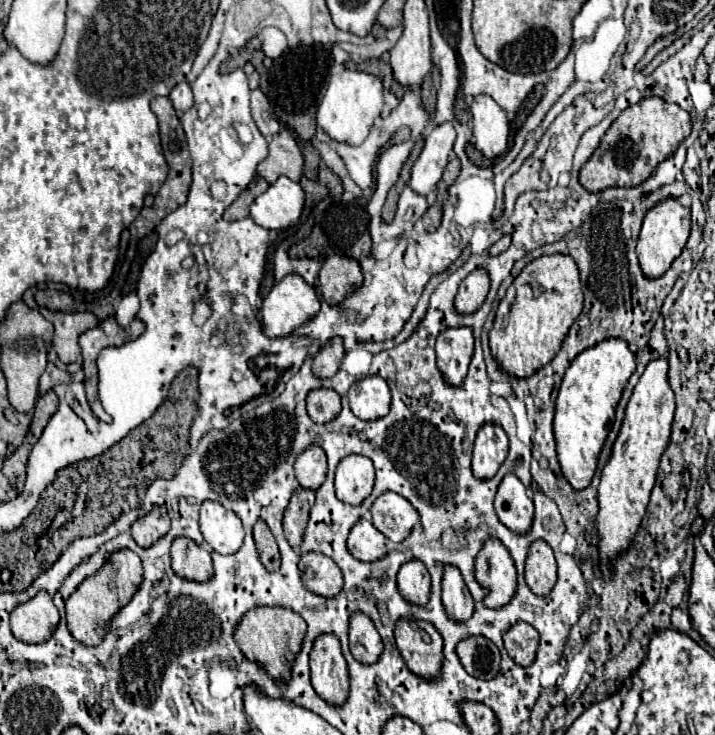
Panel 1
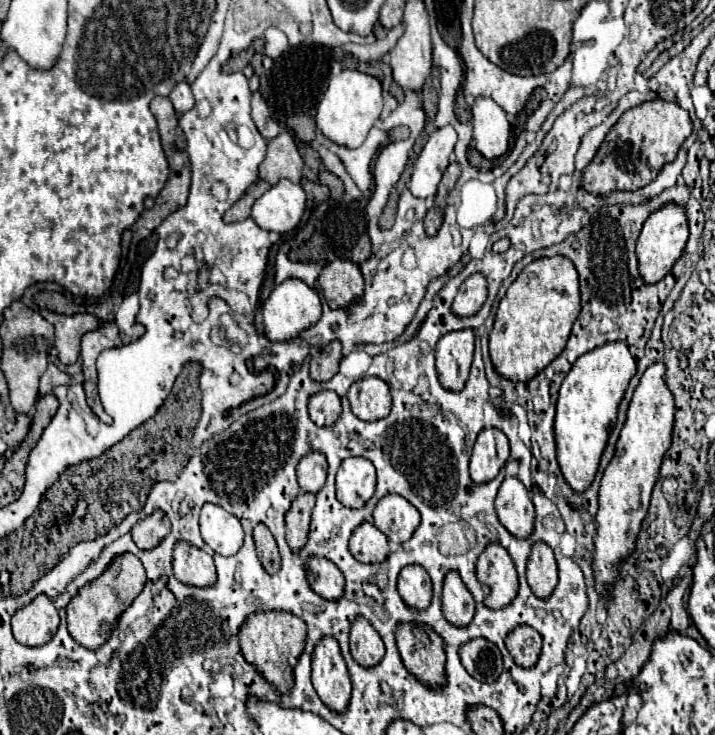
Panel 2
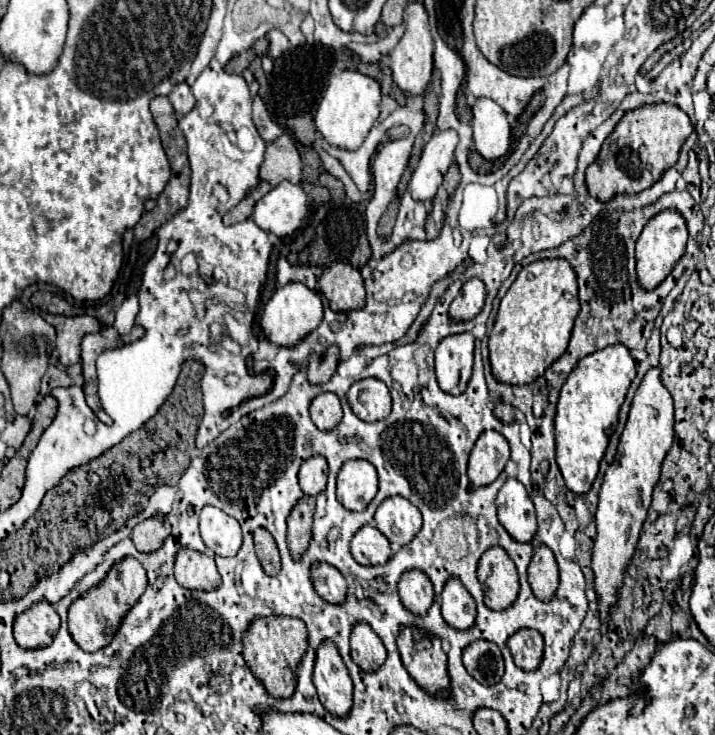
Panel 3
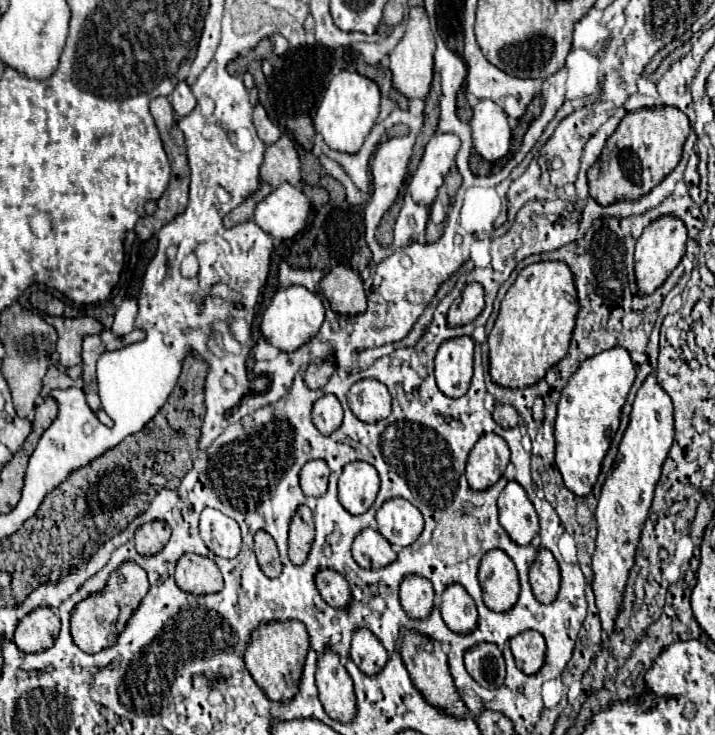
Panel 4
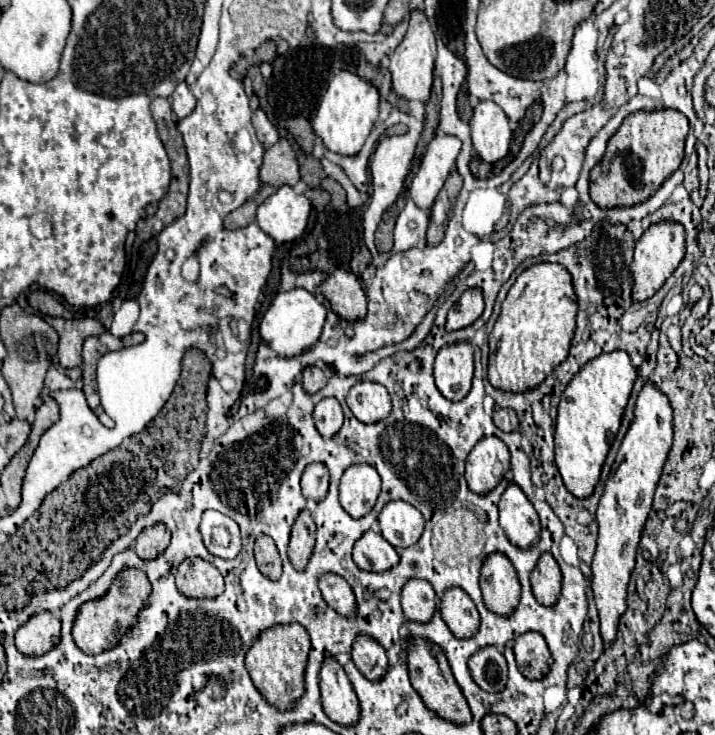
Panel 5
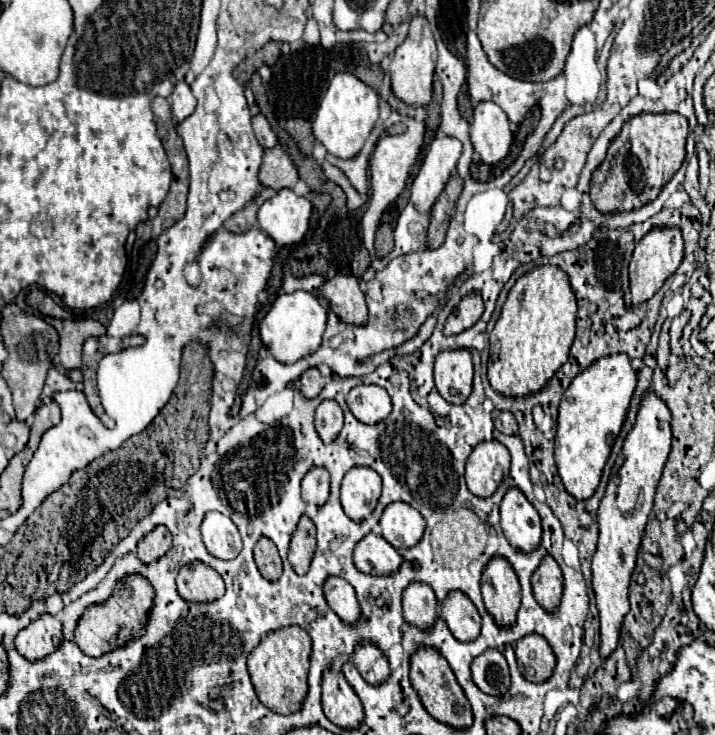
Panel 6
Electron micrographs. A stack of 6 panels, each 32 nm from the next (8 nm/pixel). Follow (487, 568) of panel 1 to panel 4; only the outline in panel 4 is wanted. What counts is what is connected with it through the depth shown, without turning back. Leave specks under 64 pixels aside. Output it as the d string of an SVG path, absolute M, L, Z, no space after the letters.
M502 550L484 554L478 580L484 594L484 604L494 612L508 612L516 606L520 596L518 572L512 560Z

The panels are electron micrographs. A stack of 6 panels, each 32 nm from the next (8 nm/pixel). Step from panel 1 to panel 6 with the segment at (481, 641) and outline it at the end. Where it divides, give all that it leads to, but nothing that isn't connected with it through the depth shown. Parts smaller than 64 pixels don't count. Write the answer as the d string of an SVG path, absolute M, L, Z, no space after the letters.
M486 650L472 662L474 684L490 696L504 696L510 690L508 662L498 650Z

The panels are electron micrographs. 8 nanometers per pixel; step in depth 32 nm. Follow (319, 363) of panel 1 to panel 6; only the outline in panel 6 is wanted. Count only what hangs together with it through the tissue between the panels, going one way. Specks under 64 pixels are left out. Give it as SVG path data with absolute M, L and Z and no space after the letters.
M310 368L300 376L300 392L304 392L308 400L312 396L318 396L324 386L326 386L326 376L318 368Z

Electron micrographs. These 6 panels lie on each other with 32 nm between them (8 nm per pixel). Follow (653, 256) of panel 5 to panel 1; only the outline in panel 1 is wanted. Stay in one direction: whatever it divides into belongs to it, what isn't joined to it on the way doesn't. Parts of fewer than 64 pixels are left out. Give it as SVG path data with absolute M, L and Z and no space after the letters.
M668 198L660 202L656 208L648 210L640 230L638 246L636 246L636 254L638 254L644 276L648 276L650 280L660 278L672 266L672 260L676 260L680 252L684 250L688 234L690 234L690 210L684 208L678 200Z

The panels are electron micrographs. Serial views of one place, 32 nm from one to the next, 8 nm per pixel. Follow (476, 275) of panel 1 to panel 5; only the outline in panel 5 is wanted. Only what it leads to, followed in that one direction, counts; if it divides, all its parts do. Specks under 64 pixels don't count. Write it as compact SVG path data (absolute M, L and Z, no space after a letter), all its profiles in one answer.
M478 288L466 290L460 300L452 306L452 310L448 312L448 320L446 320L446 328L448 332L454 330L462 330L470 324L474 324L484 312L484 300Z

